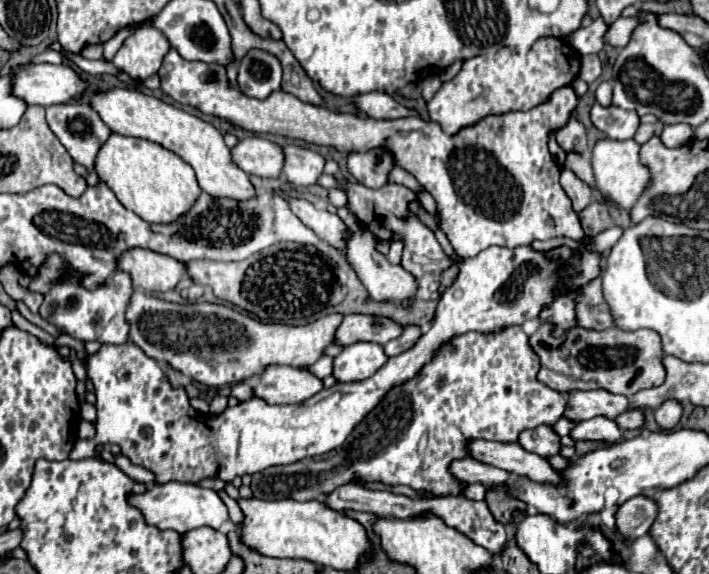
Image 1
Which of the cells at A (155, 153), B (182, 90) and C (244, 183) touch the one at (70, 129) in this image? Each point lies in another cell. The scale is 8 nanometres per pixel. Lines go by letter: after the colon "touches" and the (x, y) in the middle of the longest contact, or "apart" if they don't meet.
A: touches (98, 151)
B: apart
C: touches (101, 118)

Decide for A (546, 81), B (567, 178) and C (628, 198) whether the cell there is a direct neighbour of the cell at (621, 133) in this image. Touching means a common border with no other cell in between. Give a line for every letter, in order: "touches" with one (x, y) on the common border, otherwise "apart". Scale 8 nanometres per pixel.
A: apart
B: apart
C: touches (618, 139)

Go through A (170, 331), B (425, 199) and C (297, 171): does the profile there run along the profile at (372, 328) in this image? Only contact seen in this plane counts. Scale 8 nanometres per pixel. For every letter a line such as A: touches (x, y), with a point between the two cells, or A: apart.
A: touches (337, 328)
B: apart
C: apart

